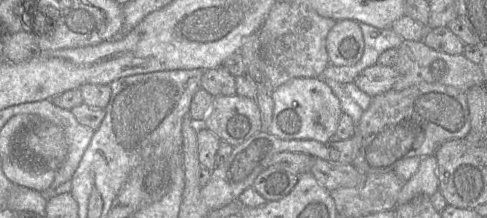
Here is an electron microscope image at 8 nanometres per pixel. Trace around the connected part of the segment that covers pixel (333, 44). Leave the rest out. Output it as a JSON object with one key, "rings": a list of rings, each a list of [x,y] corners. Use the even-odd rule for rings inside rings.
{"rings":[[[354,20],[337,21],[326,38],[329,62],[335,66],[353,66],[364,52],[363,34]]]}

